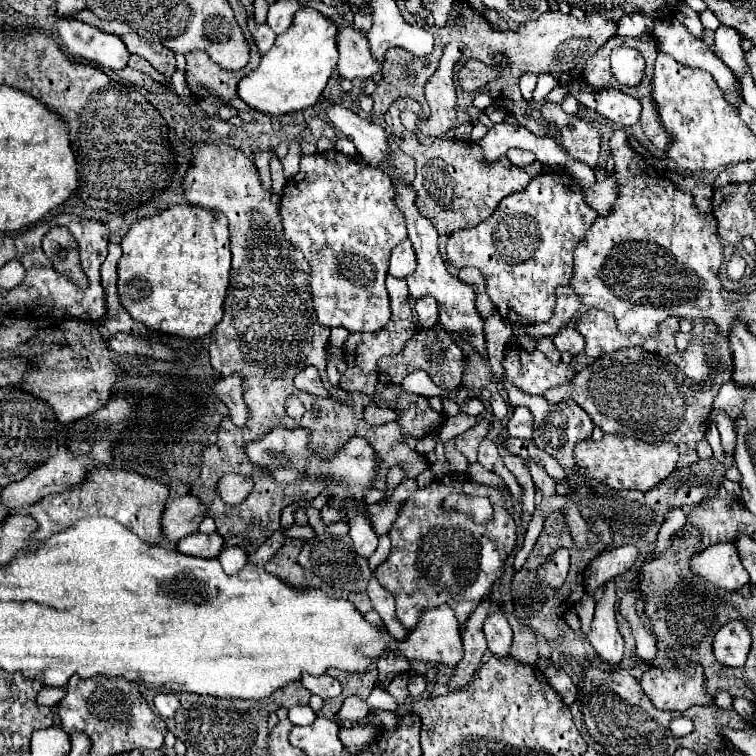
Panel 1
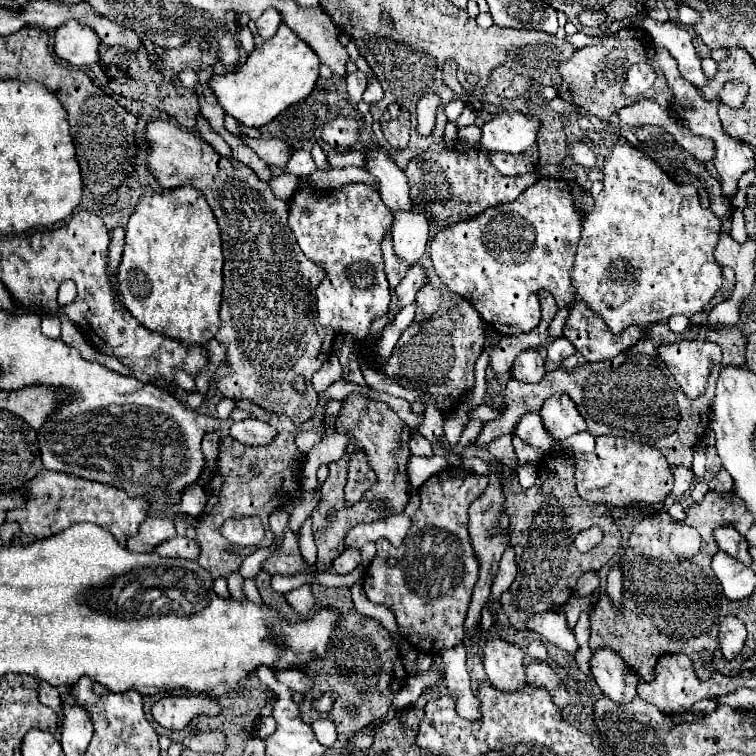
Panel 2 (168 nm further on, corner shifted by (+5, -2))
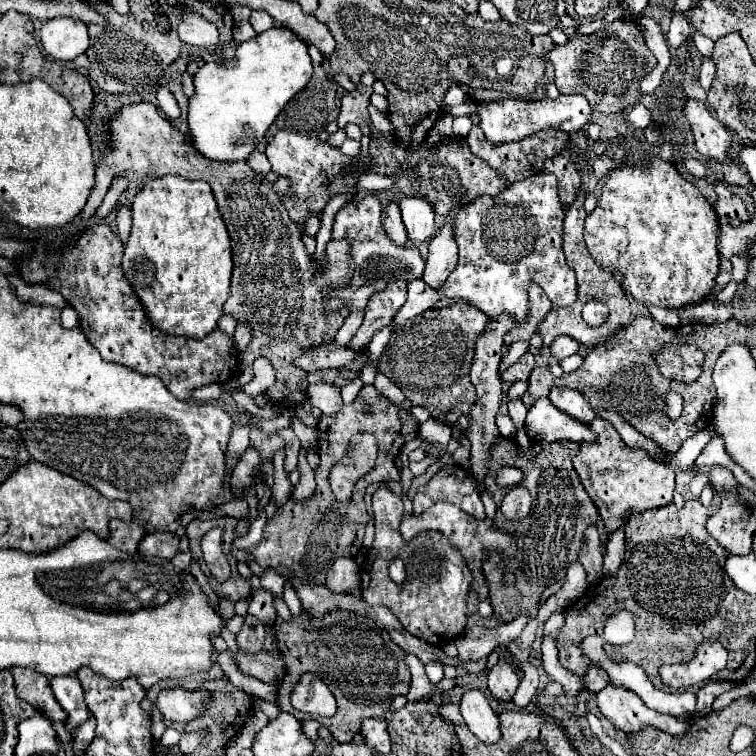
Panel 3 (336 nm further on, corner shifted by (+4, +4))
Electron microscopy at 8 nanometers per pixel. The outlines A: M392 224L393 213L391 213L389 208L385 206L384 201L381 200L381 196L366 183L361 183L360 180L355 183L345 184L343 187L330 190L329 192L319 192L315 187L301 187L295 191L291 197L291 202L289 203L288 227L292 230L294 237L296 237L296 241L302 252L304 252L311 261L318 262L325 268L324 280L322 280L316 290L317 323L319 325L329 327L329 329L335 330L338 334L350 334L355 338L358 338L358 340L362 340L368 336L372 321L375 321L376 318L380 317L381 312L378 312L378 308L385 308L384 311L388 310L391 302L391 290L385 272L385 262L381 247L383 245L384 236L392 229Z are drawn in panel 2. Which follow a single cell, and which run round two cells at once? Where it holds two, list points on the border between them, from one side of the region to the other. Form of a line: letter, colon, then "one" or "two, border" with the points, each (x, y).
A: one

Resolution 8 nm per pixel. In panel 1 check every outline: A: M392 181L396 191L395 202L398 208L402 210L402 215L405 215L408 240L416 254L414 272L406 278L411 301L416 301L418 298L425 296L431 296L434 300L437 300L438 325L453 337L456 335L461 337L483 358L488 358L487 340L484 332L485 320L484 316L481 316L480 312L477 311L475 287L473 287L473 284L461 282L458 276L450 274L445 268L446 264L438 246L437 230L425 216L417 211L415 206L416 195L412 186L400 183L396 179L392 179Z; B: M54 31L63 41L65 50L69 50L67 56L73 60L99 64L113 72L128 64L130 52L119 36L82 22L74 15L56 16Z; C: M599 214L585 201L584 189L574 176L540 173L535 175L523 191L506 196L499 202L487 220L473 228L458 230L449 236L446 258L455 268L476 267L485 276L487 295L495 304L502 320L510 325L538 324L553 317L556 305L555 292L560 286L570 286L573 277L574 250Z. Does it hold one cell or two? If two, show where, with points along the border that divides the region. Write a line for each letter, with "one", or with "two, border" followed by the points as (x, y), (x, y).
A: one
B: one
C: one

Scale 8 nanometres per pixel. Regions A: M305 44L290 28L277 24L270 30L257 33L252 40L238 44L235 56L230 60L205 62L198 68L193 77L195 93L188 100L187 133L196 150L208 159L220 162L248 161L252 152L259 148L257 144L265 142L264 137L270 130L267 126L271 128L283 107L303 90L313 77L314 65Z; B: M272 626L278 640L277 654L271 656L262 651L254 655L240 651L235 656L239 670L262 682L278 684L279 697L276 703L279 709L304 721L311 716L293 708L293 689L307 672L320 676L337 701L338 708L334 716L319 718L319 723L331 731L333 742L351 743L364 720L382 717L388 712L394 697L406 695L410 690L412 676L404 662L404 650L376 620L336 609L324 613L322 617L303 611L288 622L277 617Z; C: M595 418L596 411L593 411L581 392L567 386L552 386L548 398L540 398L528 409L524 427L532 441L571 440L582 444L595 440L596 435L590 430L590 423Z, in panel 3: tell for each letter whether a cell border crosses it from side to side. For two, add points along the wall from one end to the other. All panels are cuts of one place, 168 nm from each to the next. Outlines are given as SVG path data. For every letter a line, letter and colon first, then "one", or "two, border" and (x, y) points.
A: one
B: two, border (277, 654), (284, 662), (286, 671), (283, 678), (277, 683)
C: two, border (548, 398), (558, 409), (589, 425)

